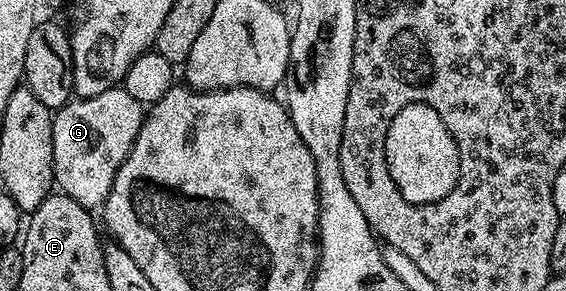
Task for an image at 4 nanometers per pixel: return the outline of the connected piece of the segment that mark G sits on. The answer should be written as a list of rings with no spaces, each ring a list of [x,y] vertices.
[[[122,86],[106,90],[102,94],[94,94],[83,98],[73,98],[62,108],[55,109],[52,118],[52,133],[54,134],[54,154],[52,165],[56,175],[54,184],[65,196],[74,198],[74,202],[89,210],[103,209],[106,198],[114,186],[116,171],[130,154],[132,143],[144,124],[145,105],[139,104]]]

